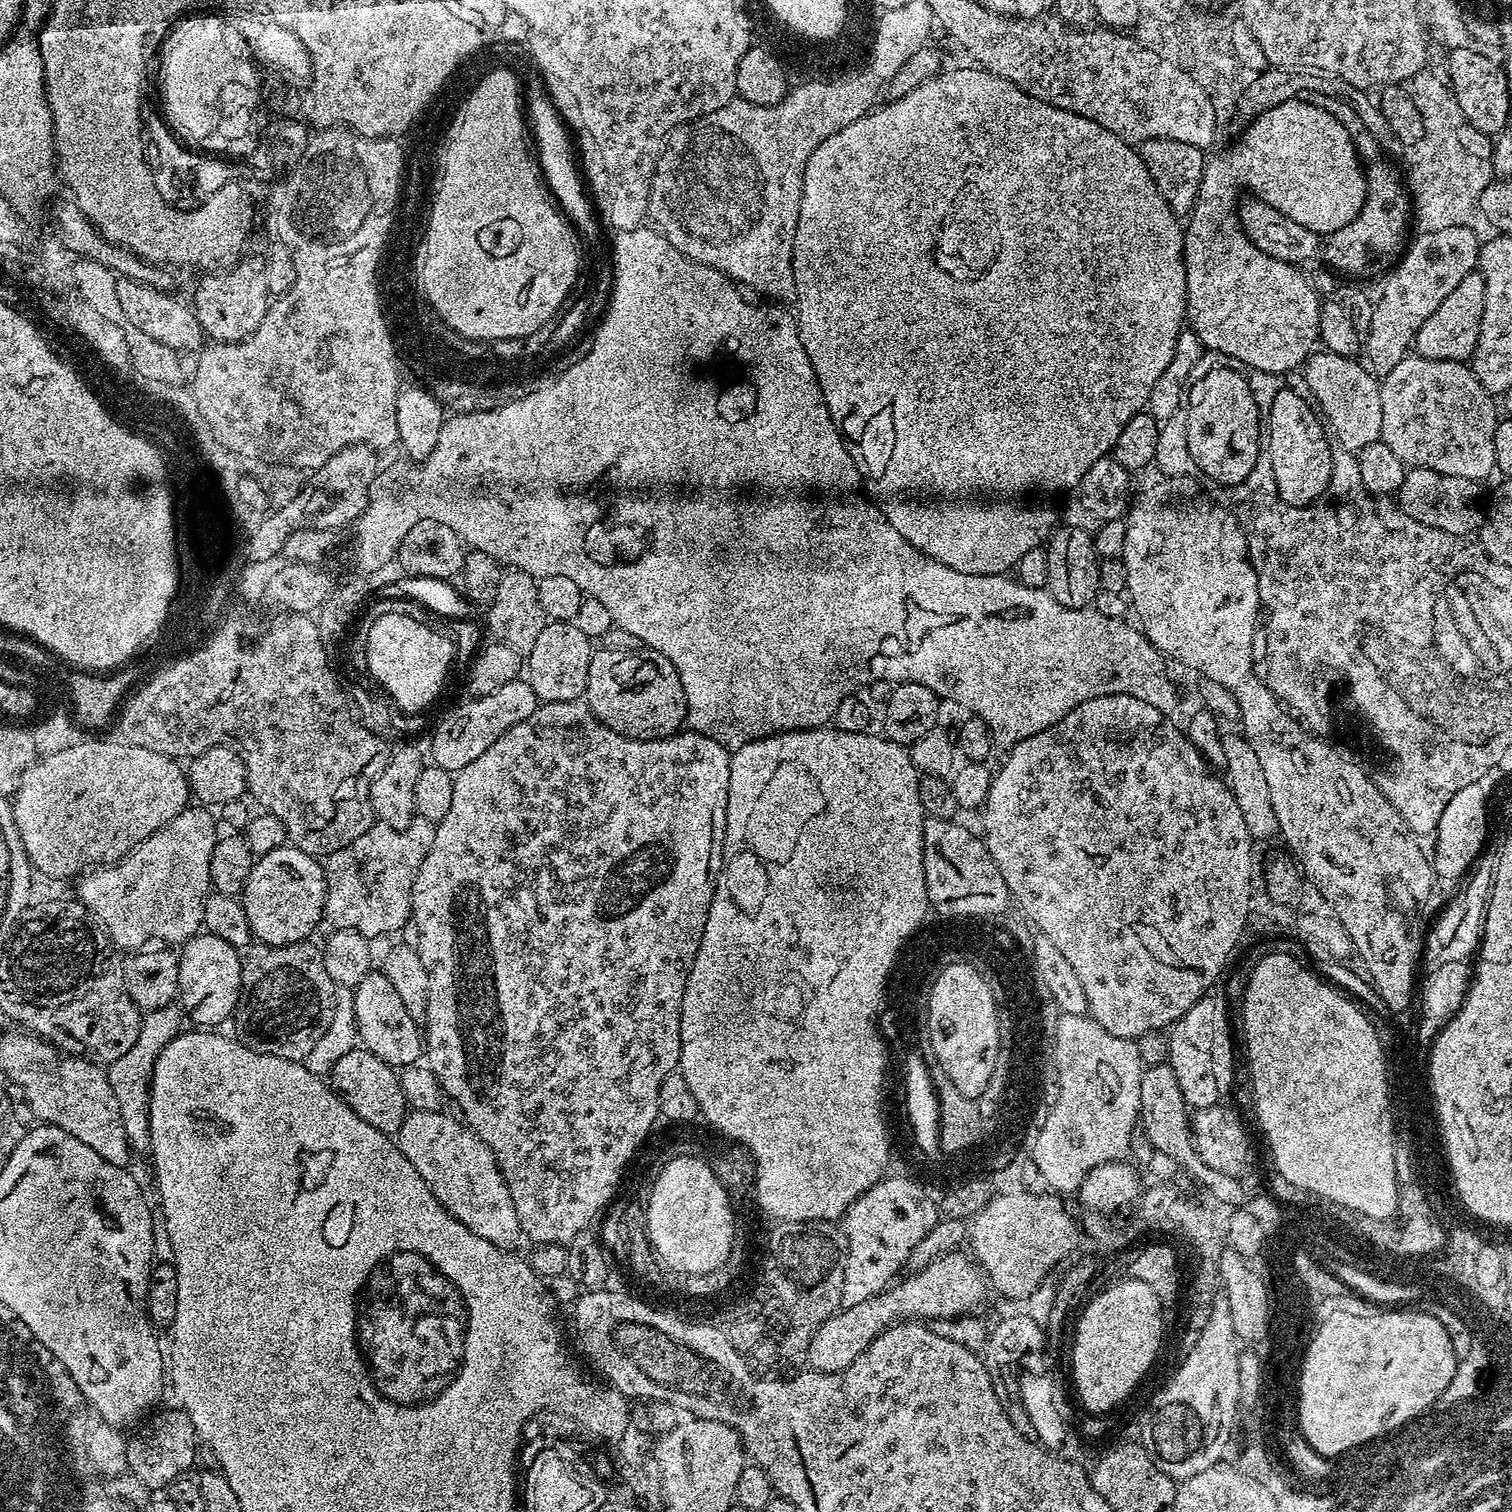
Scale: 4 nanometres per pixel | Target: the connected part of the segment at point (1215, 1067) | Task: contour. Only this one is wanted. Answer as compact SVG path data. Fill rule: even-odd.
M1216 991L1198 998L1168 1032L1170 1054L1167 1063L1174 1070L1174 1078L1178 1078L1182 1098L1192 1110L1209 1108L1222 1100L1220 1091L1224 1088L1224 1080L1220 1077L1220 1063L1228 1056L1228 1004L1223 994Z

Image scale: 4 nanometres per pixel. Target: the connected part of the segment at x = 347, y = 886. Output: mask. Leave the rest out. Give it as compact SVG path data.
M419 818L412 821L410 826L395 828L374 822L366 834L354 838L350 846L342 850L334 850L323 861L324 877L326 878L326 898L324 899L324 915L327 923L333 929L349 927L367 938L384 936L387 932L399 933L404 925L412 919L412 891L414 878L418 878L418 866L430 854L430 846L434 846L436 824L431 820Z

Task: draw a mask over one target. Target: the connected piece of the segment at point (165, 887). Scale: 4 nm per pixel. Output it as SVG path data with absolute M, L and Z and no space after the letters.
M204 806L183 808L173 820L166 822L157 832L137 844L119 863L97 867L79 881L80 903L85 904L108 929L108 935L117 949L140 950L147 945L144 944L147 940L152 939L160 940L156 942L163 942L168 946L180 946L205 927L204 905L208 903L212 888L210 854L214 854L218 839L217 817L212 817L208 812L211 811Z

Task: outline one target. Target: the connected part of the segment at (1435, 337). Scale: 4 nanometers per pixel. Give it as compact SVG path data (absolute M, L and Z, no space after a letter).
M1478 270L1466 274L1457 288L1444 299L1418 329L1414 341L1415 355L1422 359L1471 361L1472 351L1476 349L1478 342L1482 306L1485 302L1486 282L1482 274Z

